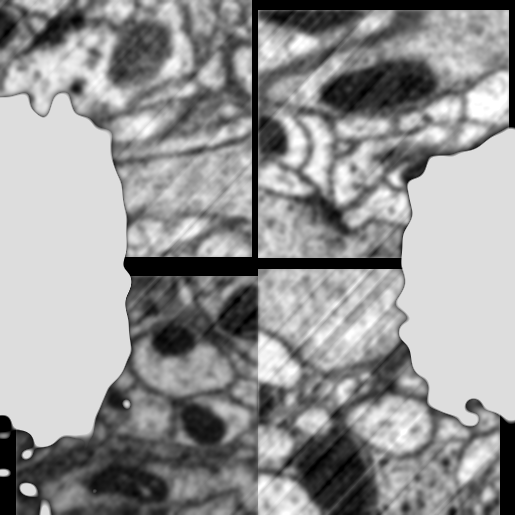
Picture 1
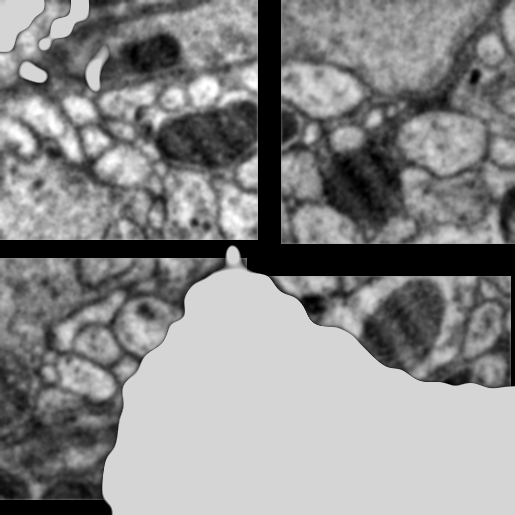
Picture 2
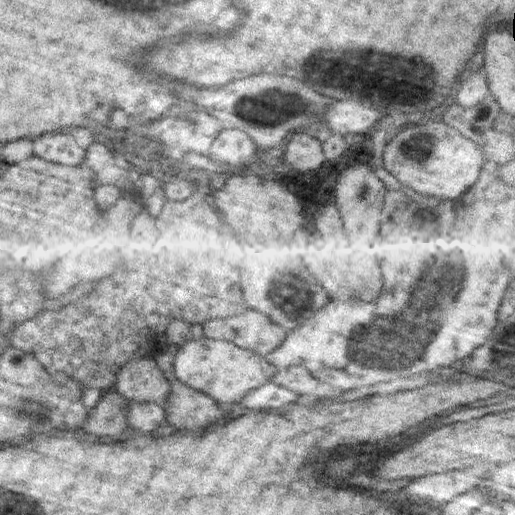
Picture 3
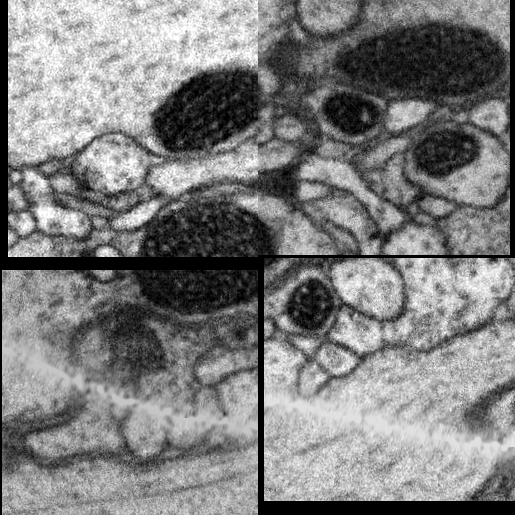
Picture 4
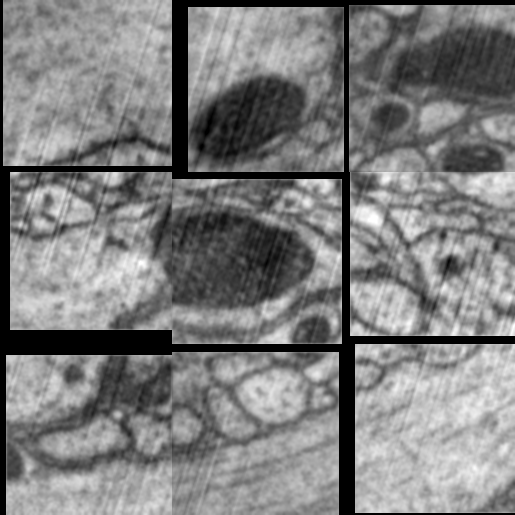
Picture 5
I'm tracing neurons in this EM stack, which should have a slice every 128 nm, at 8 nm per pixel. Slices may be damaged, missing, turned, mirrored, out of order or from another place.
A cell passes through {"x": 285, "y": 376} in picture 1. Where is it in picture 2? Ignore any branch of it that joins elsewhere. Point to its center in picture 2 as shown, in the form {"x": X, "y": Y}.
{"x": 323, "y": 92}

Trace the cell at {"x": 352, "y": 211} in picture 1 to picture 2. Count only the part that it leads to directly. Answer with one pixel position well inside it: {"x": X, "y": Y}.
{"x": 123, "y": 166}

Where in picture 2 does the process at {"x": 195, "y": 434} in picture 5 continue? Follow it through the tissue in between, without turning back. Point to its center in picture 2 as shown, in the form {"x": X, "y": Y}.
{"x": 96, "y": 344}

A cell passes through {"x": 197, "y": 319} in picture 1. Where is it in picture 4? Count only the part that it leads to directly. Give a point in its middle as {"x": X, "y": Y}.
{"x": 450, "y": 291}

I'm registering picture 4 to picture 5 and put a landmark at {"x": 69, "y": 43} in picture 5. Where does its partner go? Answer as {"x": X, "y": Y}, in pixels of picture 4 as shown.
{"x": 66, "y": 46}

